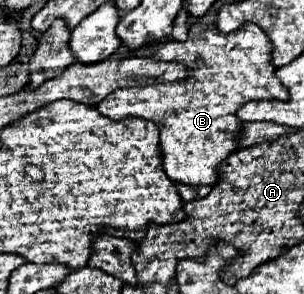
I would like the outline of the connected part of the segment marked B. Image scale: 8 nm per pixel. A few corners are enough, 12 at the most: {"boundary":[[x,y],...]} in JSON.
{"boundary":[[253,23],[147,47],[183,81],[119,89],[97,111],[159,127],[163,171],[213,185],[239,105],[287,99]]}

